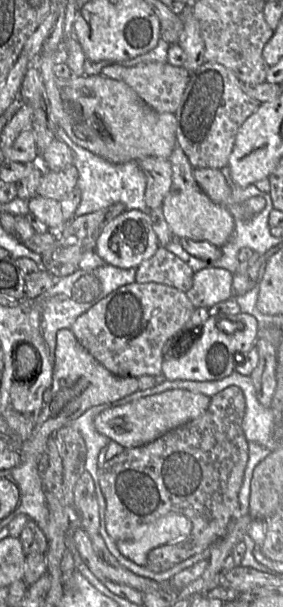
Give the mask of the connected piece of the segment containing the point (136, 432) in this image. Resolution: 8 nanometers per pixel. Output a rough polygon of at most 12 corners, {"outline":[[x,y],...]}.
{"outline":[[171,389],[108,408],[95,429],[124,448],[199,417],[210,398]]}

